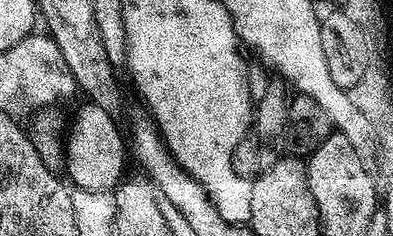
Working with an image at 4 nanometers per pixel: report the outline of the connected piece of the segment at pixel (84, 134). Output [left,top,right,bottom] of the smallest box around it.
[66,102,127,191]

